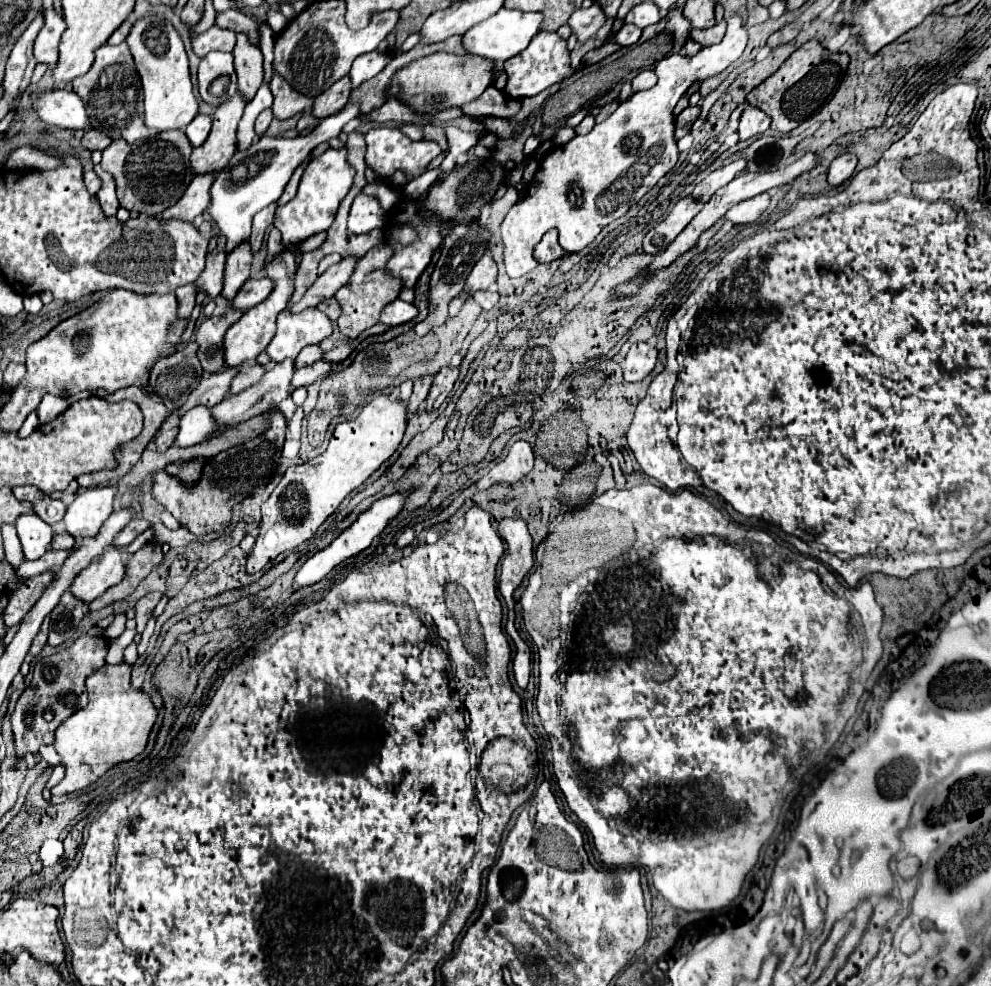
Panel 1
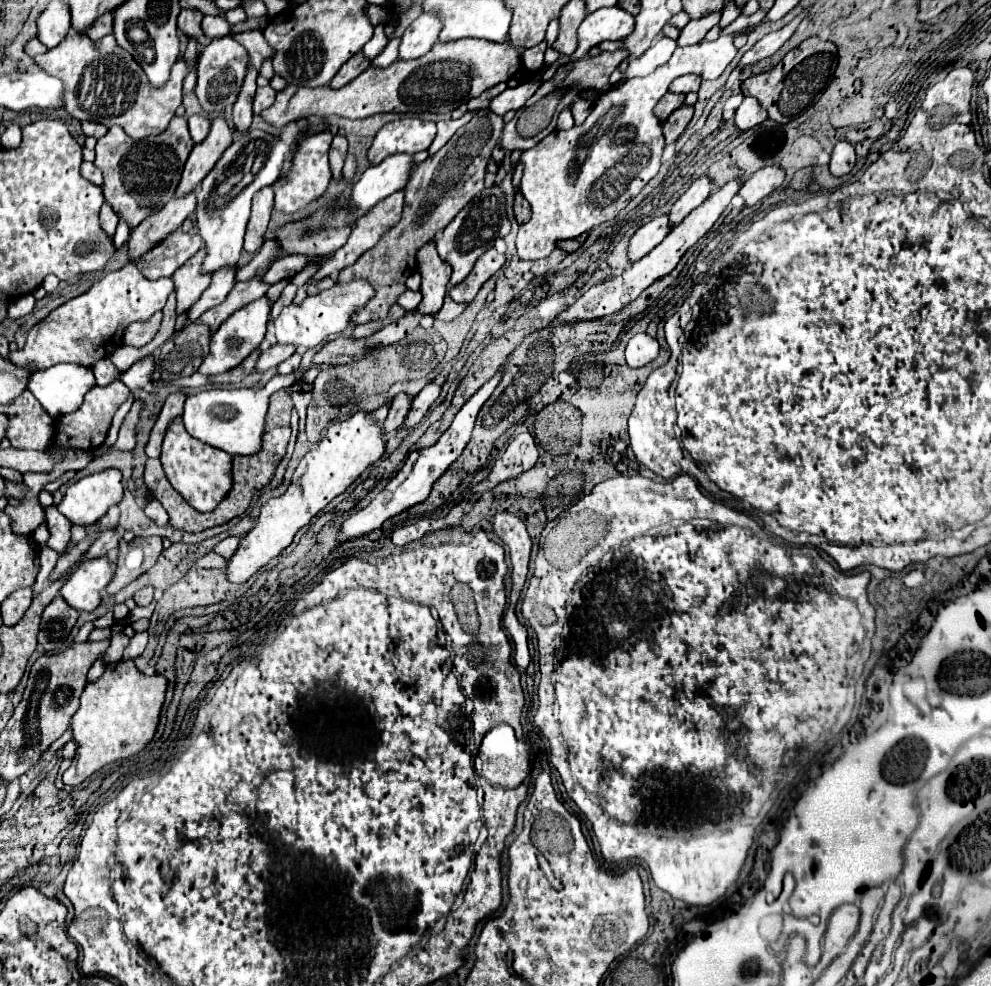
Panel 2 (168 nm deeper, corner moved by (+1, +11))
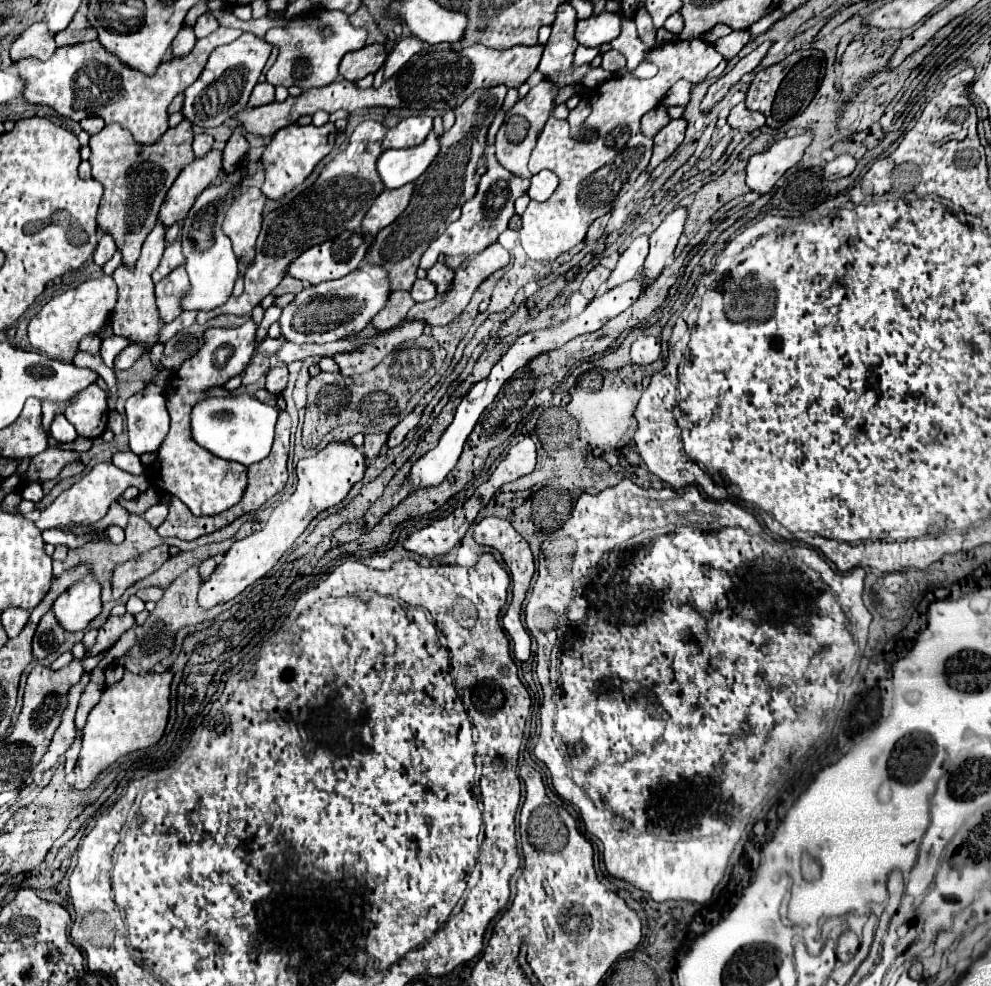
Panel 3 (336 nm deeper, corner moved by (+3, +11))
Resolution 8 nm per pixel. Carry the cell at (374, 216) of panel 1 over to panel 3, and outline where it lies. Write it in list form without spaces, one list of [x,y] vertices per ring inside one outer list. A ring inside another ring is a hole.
[[[434,130],[428,134],[424,144],[414,148],[400,148],[400,150],[384,150],[376,162],[378,176],[384,188],[400,188],[408,182],[414,182],[428,166],[430,160],[438,154],[438,136]]]

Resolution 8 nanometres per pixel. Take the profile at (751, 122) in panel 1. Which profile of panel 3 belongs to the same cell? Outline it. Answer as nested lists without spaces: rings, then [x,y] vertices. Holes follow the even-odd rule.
[[[744,102],[736,104],[730,114],[728,114],[728,124],[730,128],[734,130],[746,130],[746,132],[752,132],[752,130],[758,130],[764,126],[764,116],[760,112],[752,112],[746,108]]]

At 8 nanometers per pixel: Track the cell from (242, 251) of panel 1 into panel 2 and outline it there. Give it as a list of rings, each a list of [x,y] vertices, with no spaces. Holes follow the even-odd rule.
[[[234,268],[234,270],[218,270],[218,272],[212,276],[210,288],[208,288],[208,290],[200,296],[200,300],[188,310],[190,322],[196,322],[208,308],[218,306],[218,304],[226,298],[226,294],[228,294],[228,292],[232,290],[232,286],[236,284],[234,272],[236,272],[236,268]]]

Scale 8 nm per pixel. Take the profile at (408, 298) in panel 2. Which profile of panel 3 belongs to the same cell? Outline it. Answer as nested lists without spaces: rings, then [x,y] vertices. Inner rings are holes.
[[[416,280],[410,296],[414,302],[426,302],[426,300],[432,300],[436,296],[436,288],[430,280]]]

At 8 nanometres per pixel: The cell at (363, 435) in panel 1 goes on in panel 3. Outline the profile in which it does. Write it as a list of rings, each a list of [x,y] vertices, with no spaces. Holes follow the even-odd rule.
[[[334,440],[314,456],[302,458],[296,466],[298,484],[294,494],[274,508],[274,512],[270,514],[268,522],[260,532],[250,534],[232,544],[232,548],[224,554],[222,562],[216,566],[216,570],[210,574],[210,578],[202,584],[198,592],[198,602],[202,604],[202,608],[212,608],[216,604],[228,602],[234,596],[238,596],[246,586],[262,578],[296,542],[296,538],[304,532],[310,520],[318,516],[320,510],[338,504],[350,492],[350,488],[364,478],[364,472],[366,472],[366,456],[362,448],[356,448],[352,442]]]

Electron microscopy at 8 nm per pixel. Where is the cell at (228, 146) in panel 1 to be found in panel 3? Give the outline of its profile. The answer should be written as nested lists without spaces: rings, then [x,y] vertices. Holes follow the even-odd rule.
[[[212,148],[202,158],[194,158],[180,172],[176,182],[168,190],[168,196],[160,206],[158,218],[168,226],[182,220],[192,208],[198,192],[202,192],[202,188],[210,186],[216,180],[220,168],[222,168],[222,152],[218,148]]]

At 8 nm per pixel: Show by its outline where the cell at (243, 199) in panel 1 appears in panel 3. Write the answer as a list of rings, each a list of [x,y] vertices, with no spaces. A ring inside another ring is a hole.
[[[246,154],[234,172],[220,170],[218,178],[220,184],[210,184],[194,202],[190,208],[186,220],[184,220],[184,230],[180,232],[182,240],[182,250],[186,252],[186,272],[190,276],[190,292],[182,300],[182,310],[210,310],[220,306],[222,302],[228,300],[234,288],[234,280],[238,276],[238,258],[232,252],[232,242],[230,238],[222,232],[222,222],[232,206],[232,198],[238,198],[242,194],[242,184],[248,178],[248,164],[250,164],[250,154]]]

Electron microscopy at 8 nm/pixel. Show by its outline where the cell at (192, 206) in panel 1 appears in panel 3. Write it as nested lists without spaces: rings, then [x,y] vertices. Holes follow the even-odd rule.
[[[156,222],[154,230],[148,234],[148,238],[144,240],[142,246],[142,254],[136,260],[136,266],[130,270],[126,268],[126,264],[120,264],[114,270],[114,280],[118,284],[118,304],[114,310],[114,320],[112,320],[112,330],[118,336],[128,336],[134,342],[144,342],[148,344],[148,350],[156,344],[158,340],[158,308],[156,308],[156,296],[154,296],[154,282],[150,278],[150,274],[156,270],[162,252],[166,248],[164,242],[166,236],[166,226],[162,222]]]

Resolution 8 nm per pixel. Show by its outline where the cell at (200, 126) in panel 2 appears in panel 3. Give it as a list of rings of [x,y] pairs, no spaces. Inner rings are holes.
[[[194,134],[192,148],[196,156],[204,156],[212,148],[212,144],[214,144],[214,138],[210,134]]]

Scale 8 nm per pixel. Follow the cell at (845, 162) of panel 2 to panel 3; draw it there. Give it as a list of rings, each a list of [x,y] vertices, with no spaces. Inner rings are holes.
[[[840,154],[840,156],[836,156],[832,162],[828,162],[824,166],[824,176],[828,180],[836,180],[836,178],[842,178],[842,176],[850,176],[854,172],[854,168],[856,168],[854,156]]]

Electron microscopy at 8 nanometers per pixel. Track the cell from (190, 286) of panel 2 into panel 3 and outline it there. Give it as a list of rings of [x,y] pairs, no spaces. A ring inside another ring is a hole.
[[[178,266],[174,274],[166,276],[156,284],[156,306],[164,322],[172,322],[182,314],[180,302],[188,290],[190,290],[190,280],[184,266]]]

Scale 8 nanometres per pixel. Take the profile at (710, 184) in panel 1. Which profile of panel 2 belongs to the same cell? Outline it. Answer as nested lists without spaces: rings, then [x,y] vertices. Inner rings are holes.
[[[700,176],[698,180],[694,180],[694,184],[672,206],[668,224],[672,224],[672,228],[674,228],[674,224],[680,224],[684,220],[684,216],[688,216],[694,208],[698,208],[710,196],[710,190],[712,190],[712,184],[706,176]]]

